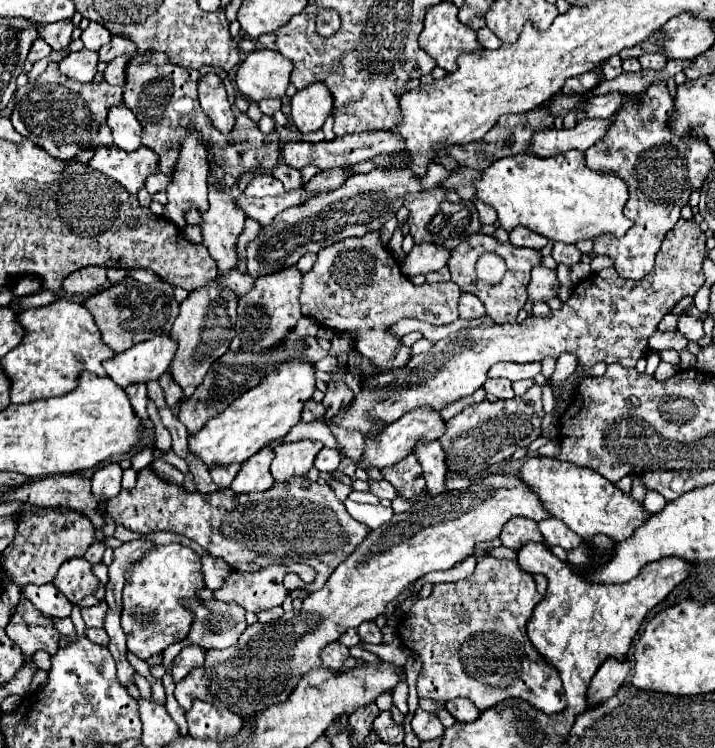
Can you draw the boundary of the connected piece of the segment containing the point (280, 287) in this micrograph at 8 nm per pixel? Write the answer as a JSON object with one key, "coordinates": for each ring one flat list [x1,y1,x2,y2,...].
{"coordinates":[[293,266,285,272,275,272,273,276,257,278,251,292,239,298,237,306,237,336,241,340,241,348,249,352,263,352,285,342,287,332,295,328,297,320,303,316,299,310,299,288,301,288,301,272]]}

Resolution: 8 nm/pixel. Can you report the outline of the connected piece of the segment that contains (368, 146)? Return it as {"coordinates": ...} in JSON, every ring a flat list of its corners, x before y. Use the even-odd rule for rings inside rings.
{"coordinates":[[371,130,371,132,361,132,361,134,349,134,349,136,343,136,343,138,335,138,331,142,317,142,317,144,289,142,281,150,281,158,291,168,297,168,297,170,301,170,307,164,315,164,321,170,327,170,327,168,353,166,353,164,357,164,361,160,369,160,369,158,373,158,377,154,383,154,383,152,397,152,397,148,401,148,401,140,397,140,397,136,389,136,389,132]]}

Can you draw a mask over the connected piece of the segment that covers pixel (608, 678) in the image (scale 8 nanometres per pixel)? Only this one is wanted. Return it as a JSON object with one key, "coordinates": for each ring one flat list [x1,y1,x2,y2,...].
{"coordinates":[[609,658,593,676,589,688,587,688,587,704,589,706,599,706,601,702,609,700,611,696,617,694,625,678,629,676,629,660,615,660]]}

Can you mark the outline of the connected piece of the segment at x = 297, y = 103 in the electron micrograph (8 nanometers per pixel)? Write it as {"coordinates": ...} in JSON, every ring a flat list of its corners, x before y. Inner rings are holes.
{"coordinates":[[311,84,311,88,297,90,297,94,291,98,291,116,303,134,321,130,331,110,333,98,323,84]]}

